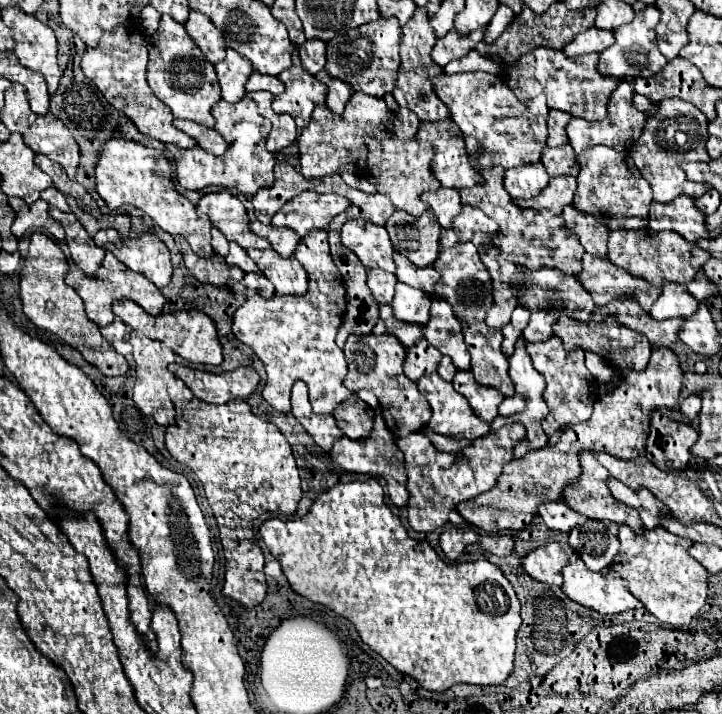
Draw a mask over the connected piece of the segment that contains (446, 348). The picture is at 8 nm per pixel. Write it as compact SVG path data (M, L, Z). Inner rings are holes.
M433 300L431 318L423 330L429 344L433 344L441 354L451 356L453 364L459 370L471 368L471 356L467 354L467 346L463 342L463 332L459 328L459 320L451 312L451 306L445 300Z

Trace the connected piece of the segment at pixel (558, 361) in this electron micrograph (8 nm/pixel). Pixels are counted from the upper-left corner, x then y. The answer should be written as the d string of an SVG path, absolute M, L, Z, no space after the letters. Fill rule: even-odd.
M551 336L547 342L527 344L527 352L531 354L535 370L547 380L547 388L543 392L543 398L549 406L549 416L543 420L545 434L549 436L567 424L585 422L591 416L599 386L597 386L595 378L591 378L591 372L585 366L583 350L571 350L571 352L563 350L563 342L559 342L559 338L555 338L555 336Z

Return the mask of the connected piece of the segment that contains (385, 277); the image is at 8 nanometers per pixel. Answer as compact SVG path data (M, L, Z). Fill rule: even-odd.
M369 270L367 284L379 304L389 304L395 294L397 278L395 278L395 274L387 274L385 270Z

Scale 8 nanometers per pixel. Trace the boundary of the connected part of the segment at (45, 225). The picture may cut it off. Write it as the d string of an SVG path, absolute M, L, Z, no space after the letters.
M9 198L11 208L15 210L15 222L11 232L21 238L27 230L43 230L47 234L51 234L53 238L57 238L59 242L65 240L65 230L63 226L59 226L59 222L55 222L49 216L49 204L45 200L35 200L31 206L27 206L23 200L19 198Z

